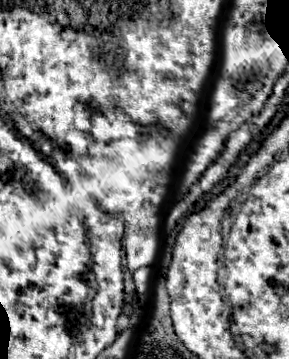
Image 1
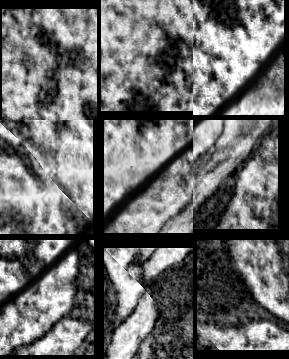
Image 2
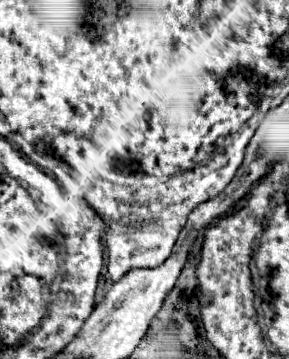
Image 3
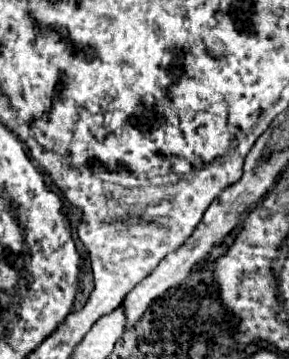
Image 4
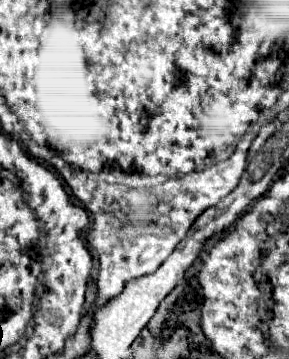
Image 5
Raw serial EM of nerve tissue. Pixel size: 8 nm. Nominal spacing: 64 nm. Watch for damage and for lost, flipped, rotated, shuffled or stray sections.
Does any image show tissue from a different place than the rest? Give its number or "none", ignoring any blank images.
none

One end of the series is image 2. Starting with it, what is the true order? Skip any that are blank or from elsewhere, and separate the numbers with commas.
2, 4, 5, 3, 1

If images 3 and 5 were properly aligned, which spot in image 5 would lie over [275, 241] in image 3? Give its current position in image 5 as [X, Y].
[272, 251]

